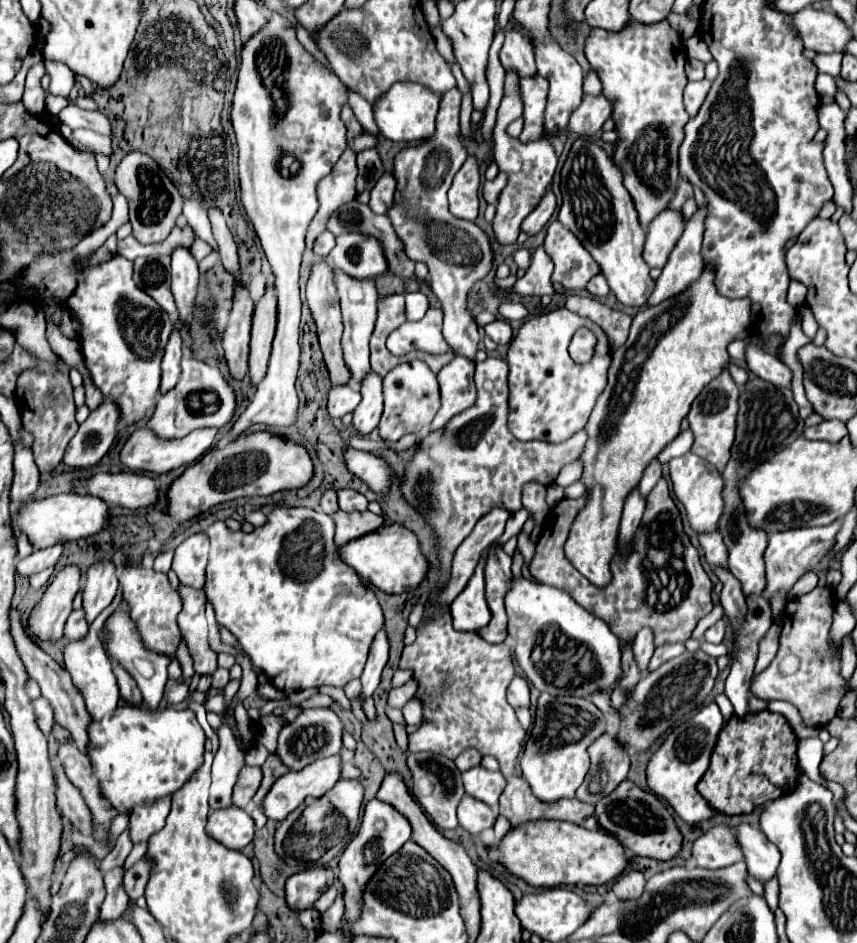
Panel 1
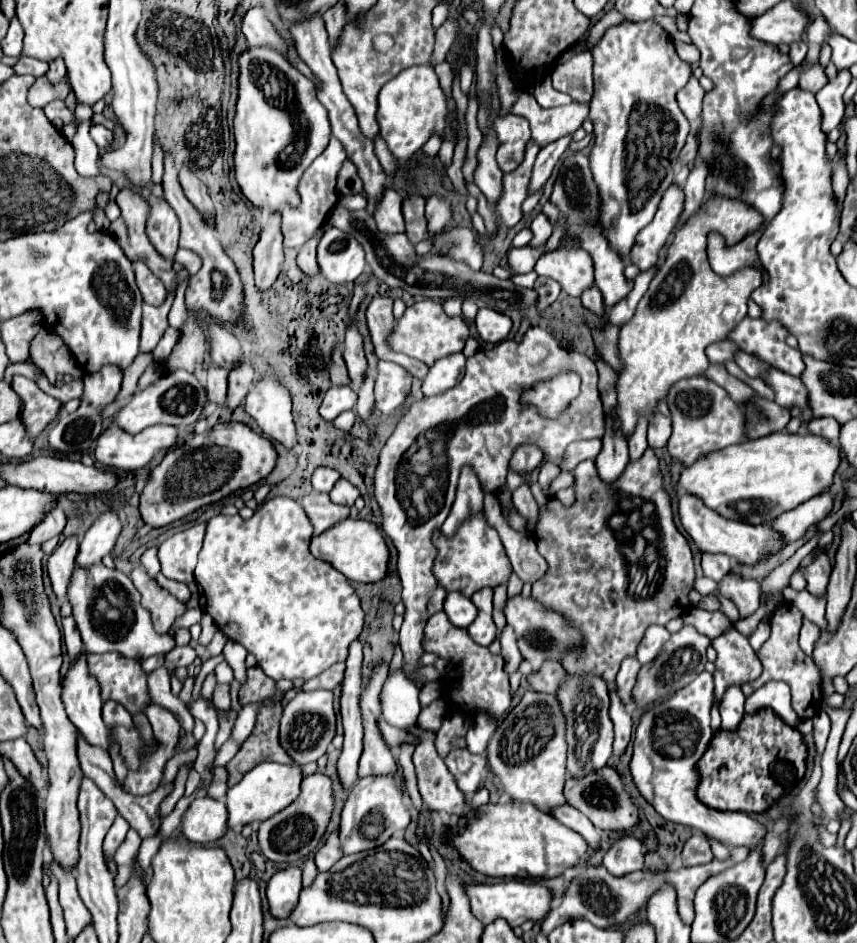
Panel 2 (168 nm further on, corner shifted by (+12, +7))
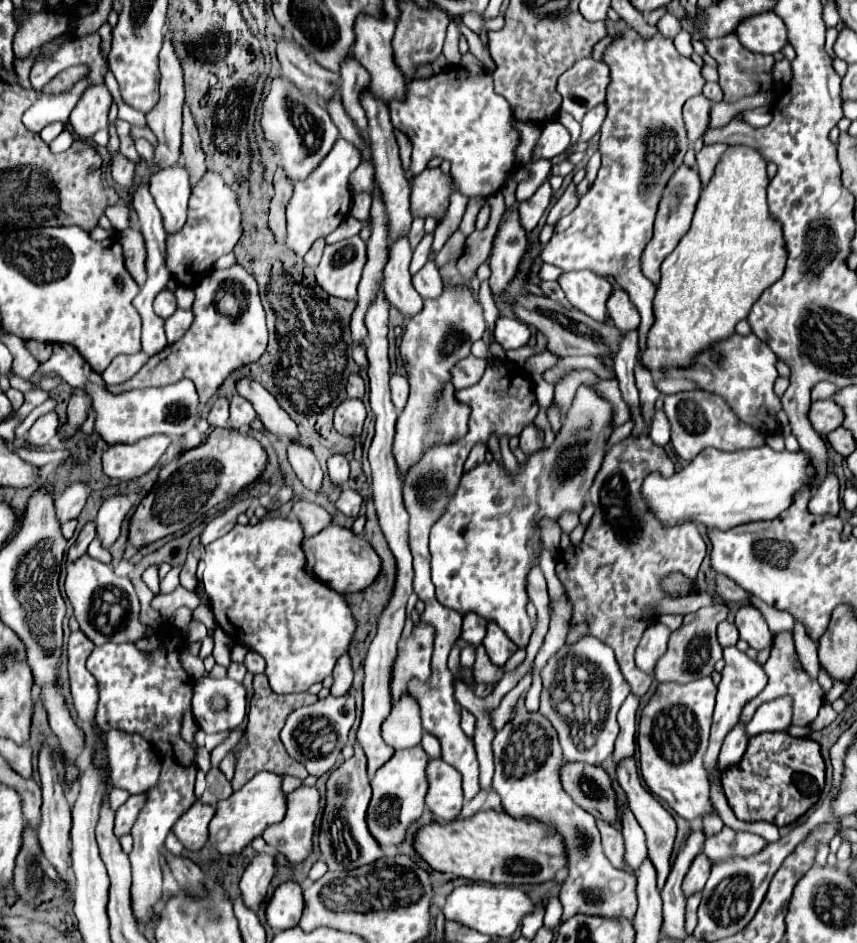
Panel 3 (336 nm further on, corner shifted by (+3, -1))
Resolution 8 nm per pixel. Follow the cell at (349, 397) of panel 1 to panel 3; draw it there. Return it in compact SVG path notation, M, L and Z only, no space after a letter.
M344 400L334 414L334 428L344 436L360 436L366 420L366 406L362 400Z

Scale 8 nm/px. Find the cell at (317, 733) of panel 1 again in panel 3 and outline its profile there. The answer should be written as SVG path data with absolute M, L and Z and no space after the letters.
M350 694L346 696L326 696L310 706L302 706L294 710L280 732L280 740L286 748L286 752L304 764L310 776L322 776L328 770L334 768L342 748L348 742L348 732L354 724L354 698Z

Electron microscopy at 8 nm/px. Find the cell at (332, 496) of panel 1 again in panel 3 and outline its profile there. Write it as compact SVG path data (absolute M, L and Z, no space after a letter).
M334 454L328 458L328 472L334 484L346 484L348 482L348 474L350 474L350 466L346 456L342 454Z

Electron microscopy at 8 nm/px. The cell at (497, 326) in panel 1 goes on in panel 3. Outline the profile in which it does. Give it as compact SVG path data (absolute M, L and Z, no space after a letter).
M502 316L496 322L494 336L496 336L496 342L504 350L514 350L514 348L522 348L528 344L530 328L528 328L528 324L524 324L518 318L504 318Z

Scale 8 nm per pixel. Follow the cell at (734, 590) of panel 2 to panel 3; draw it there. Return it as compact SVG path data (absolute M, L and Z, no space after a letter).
M742 606L736 612L736 626L740 630L740 638L746 640L750 648L760 652L760 650L772 646L774 636L770 634L766 620L762 618L762 614L758 614L758 610L754 606Z

